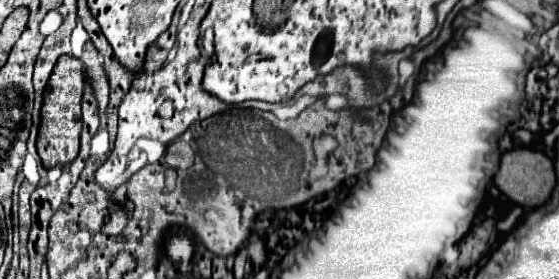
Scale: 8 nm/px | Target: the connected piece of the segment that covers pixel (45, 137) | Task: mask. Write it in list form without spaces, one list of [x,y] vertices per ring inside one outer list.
[[[60,57],[48,85],[44,89],[44,103],[40,113],[40,131],[38,131],[38,155],[42,159],[42,165],[46,169],[52,169],[54,165],[70,163],[74,157],[78,157],[80,147],[80,103],[82,103],[82,91],[84,91],[84,65],[76,57]]]

